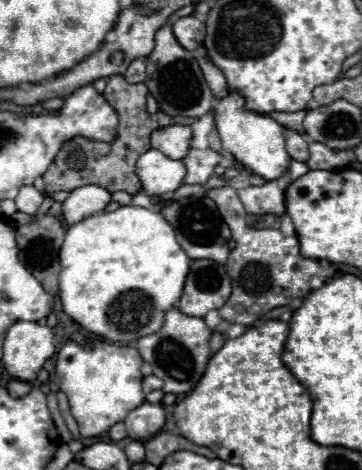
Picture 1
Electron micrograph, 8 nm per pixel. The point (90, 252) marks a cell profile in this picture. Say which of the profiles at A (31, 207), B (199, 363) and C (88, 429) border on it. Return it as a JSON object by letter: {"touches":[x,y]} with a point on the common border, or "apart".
{"A":"apart","B":{"touches":[160,326]},"C":{"touches":[110,340]}}

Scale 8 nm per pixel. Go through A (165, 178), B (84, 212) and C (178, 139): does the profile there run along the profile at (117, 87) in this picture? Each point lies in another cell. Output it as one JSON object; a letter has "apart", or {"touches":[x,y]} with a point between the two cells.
{"A":{"touches":[135,170]},"B":{"touches":[90,184]},"C":{"touches":[150,136]}}

